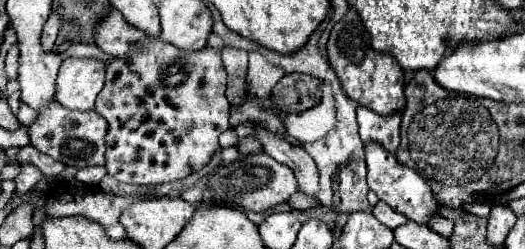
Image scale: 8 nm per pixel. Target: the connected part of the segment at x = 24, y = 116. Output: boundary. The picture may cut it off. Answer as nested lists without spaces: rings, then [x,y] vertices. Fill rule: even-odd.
[[[20,105],[20,111],[18,111],[18,121],[22,123],[22,125],[32,125],[34,121],[36,121],[36,117],[38,117],[38,113],[32,109],[32,107],[28,107],[28,105]]]

